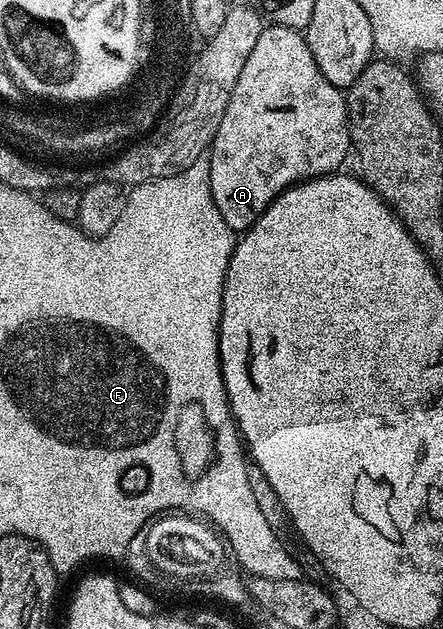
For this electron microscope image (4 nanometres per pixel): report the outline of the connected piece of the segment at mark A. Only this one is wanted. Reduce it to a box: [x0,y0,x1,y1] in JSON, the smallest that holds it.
[207,24,350,234]

